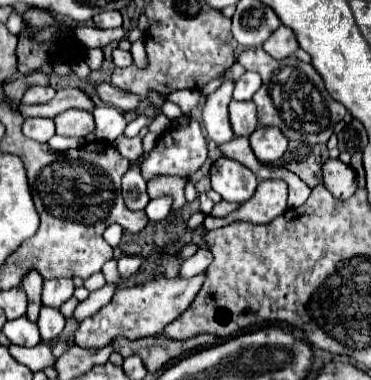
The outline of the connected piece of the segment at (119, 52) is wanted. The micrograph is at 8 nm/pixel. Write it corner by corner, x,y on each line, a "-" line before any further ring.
116,47
112,53
112,59
116,67
124,68
132,64
132,56
129,51

